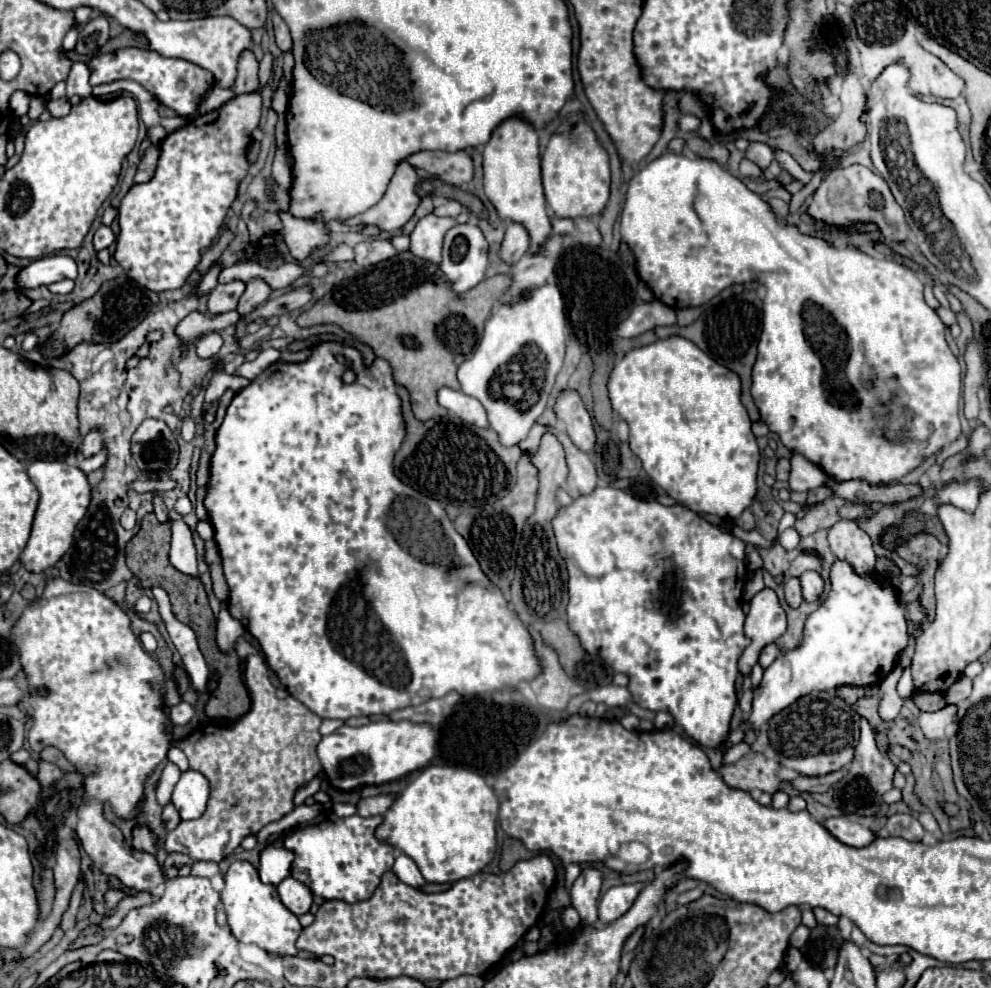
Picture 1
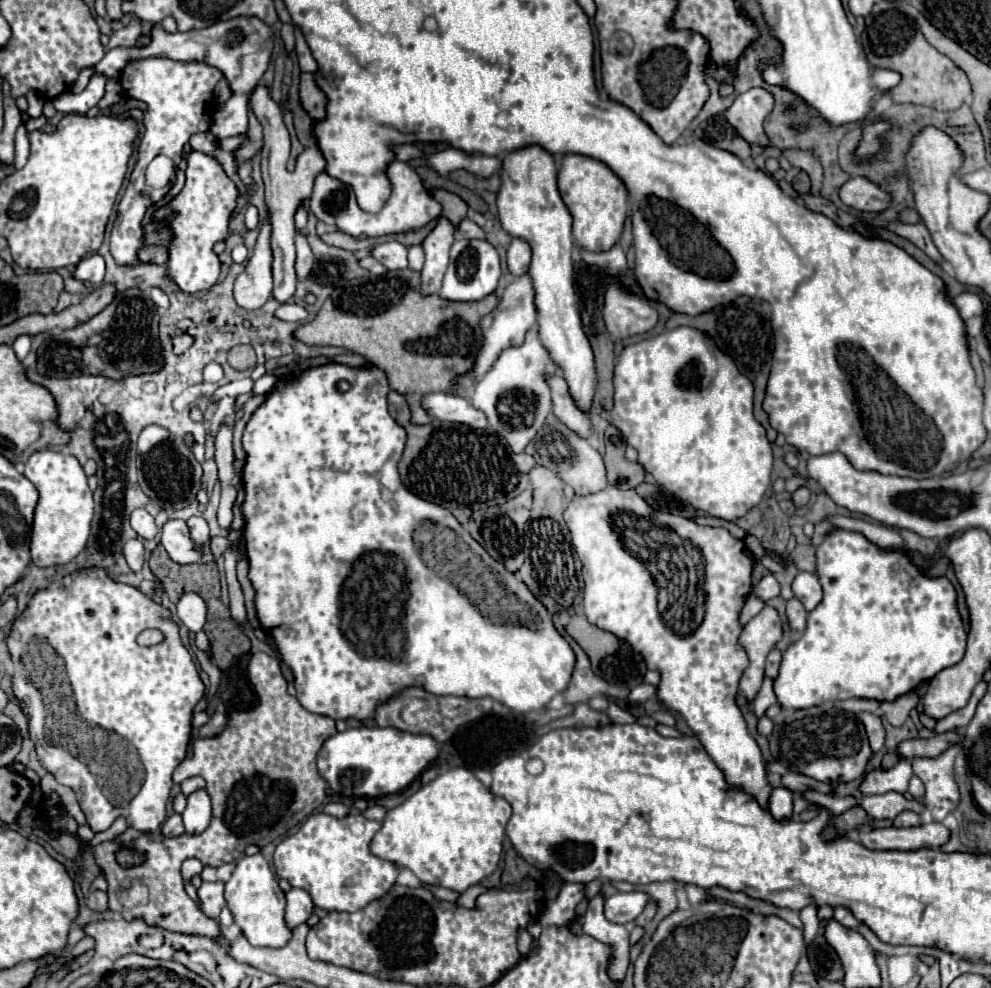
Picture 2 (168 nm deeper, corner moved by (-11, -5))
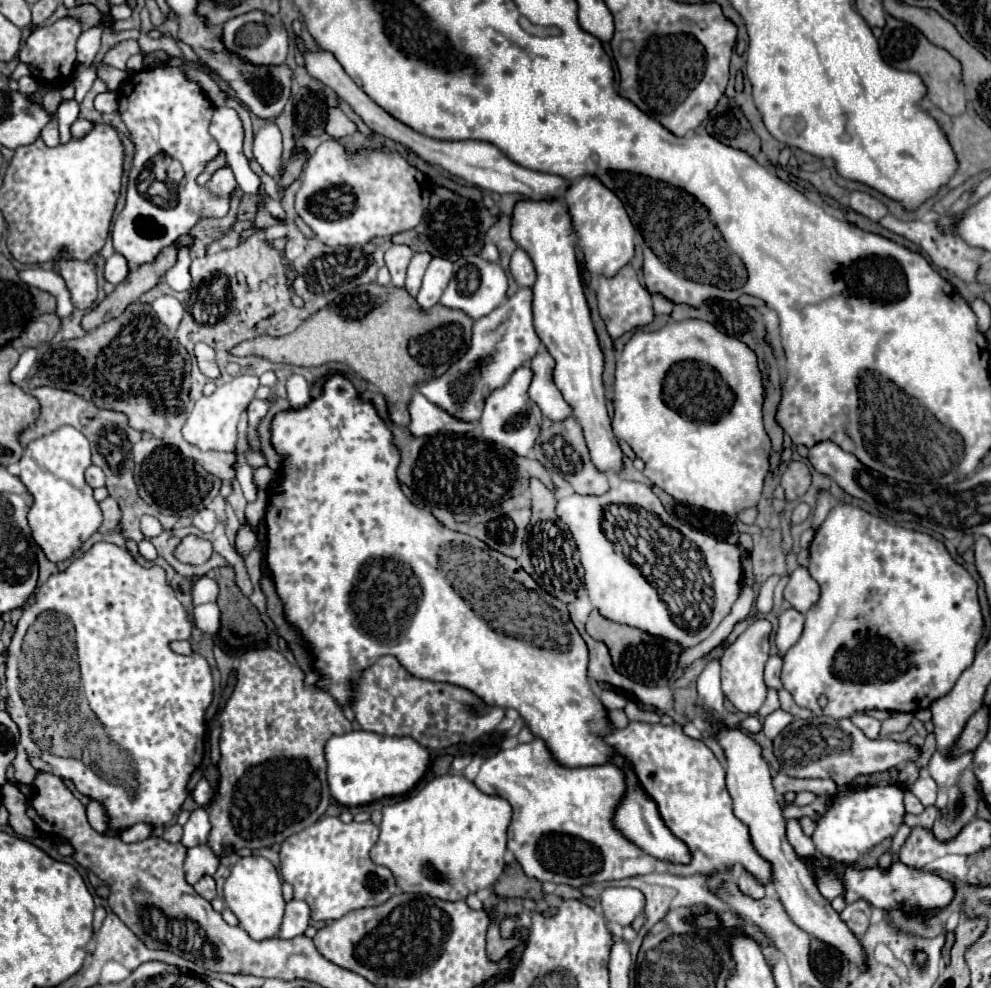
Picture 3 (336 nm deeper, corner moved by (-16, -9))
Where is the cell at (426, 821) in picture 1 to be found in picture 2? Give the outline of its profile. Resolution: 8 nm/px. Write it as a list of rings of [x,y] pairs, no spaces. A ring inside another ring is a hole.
[[[455,767],[435,777],[429,785],[421,787],[417,793],[409,795],[399,807],[387,811],[381,829],[375,833],[371,841],[371,853],[381,859],[393,861],[397,867],[411,869],[419,877],[419,881],[427,885],[439,885],[461,893],[467,887],[489,877],[497,869],[503,853],[503,837],[509,817],[511,805],[503,797],[493,795],[475,777],[472,770]]]

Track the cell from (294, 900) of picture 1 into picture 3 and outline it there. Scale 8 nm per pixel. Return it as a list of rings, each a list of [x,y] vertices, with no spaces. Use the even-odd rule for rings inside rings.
[[[298,899],[288,901],[286,911],[284,911],[284,921],[278,931],[278,939],[292,939],[296,935],[302,935],[308,927],[308,921],[310,921],[308,903],[298,901]]]

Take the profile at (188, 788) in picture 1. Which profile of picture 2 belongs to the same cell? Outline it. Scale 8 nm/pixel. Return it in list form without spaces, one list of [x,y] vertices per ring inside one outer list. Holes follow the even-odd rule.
[[[197,789],[187,797],[187,807],[183,811],[183,823],[187,833],[201,833],[211,823],[211,797],[205,789]]]

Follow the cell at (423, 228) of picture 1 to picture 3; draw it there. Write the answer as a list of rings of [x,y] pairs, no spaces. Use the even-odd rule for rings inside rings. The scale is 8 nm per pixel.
[[[434,257],[426,269],[420,293],[418,293],[418,303],[424,309],[430,309],[436,305],[444,293],[444,287],[452,279],[452,263],[442,257]]]

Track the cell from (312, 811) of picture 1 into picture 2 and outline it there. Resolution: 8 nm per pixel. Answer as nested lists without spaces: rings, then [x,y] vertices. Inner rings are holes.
[[[261,853],[243,857],[237,863],[231,879],[225,883],[225,901],[251,945],[285,947],[287,939],[291,939],[291,929],[285,923],[285,893],[279,889],[277,877]]]

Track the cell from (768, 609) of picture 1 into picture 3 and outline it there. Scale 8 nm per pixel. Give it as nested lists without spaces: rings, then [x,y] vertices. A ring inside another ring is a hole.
[[[756,619],[748,629],[724,651],[720,665],[722,665],[722,691],[726,699],[746,715],[756,715],[758,709],[762,707],[766,699],[766,685],[762,679],[764,665],[768,661],[768,651],[770,651],[770,631],[772,625],[766,619]]]

